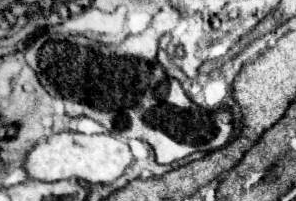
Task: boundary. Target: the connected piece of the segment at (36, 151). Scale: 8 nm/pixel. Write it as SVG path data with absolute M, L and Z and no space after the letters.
M65 131L51 135L49 139L35 145L29 151L23 167L31 179L39 179L39 181L59 181L59 179L75 177L91 185L97 185L97 183L115 181L119 175L123 175L125 167L131 165L131 161L133 155L129 145L113 135L105 135L105 133L83 135L83 133Z

